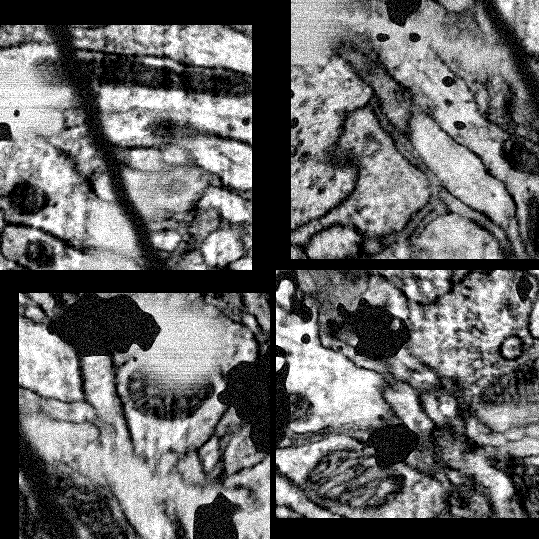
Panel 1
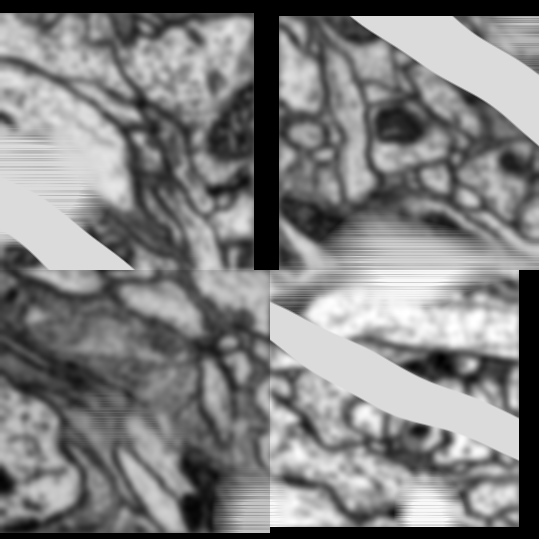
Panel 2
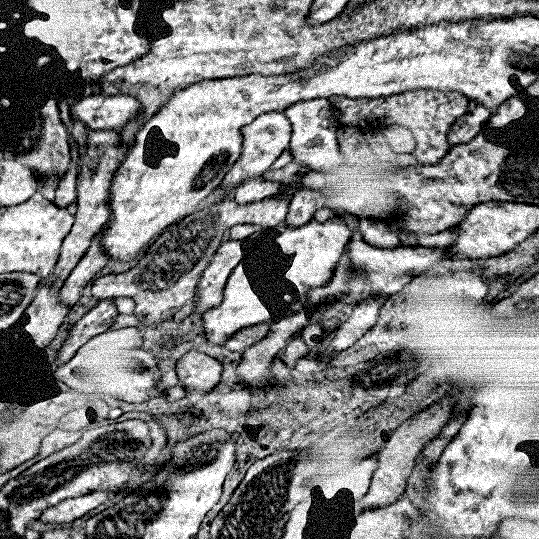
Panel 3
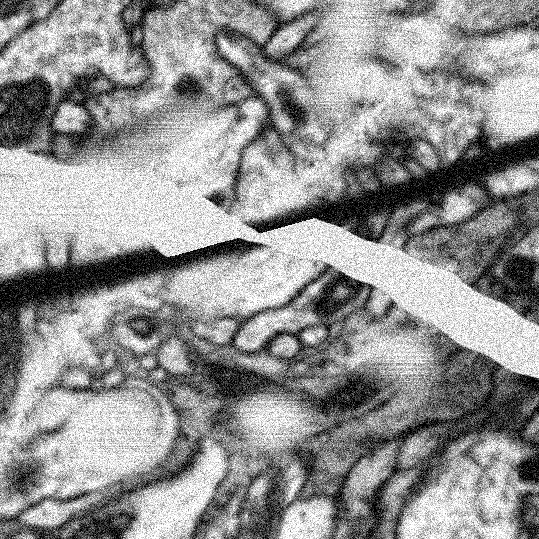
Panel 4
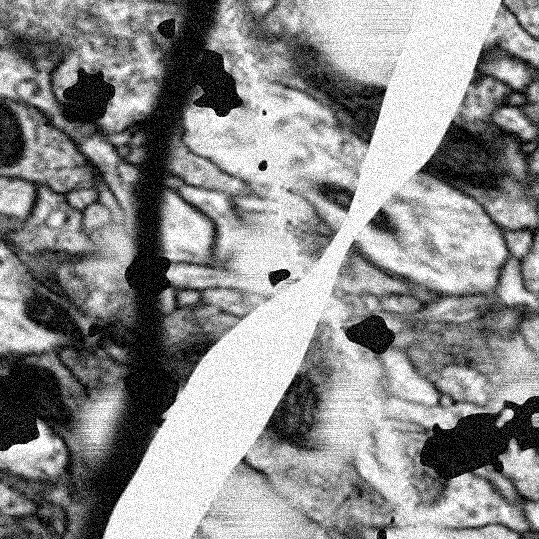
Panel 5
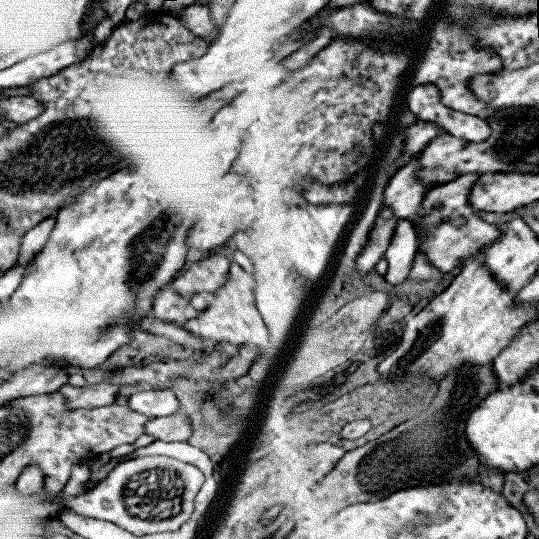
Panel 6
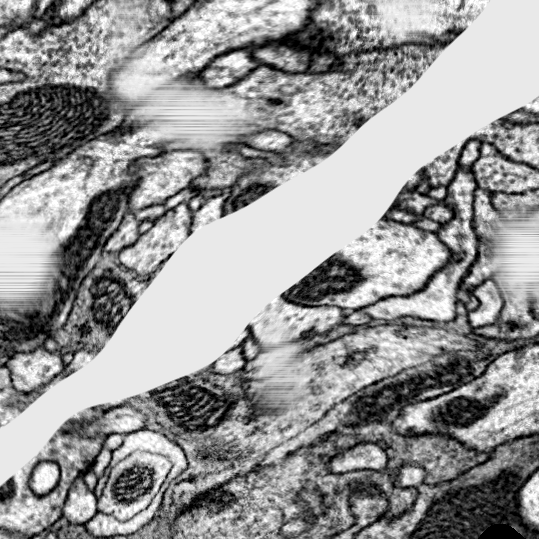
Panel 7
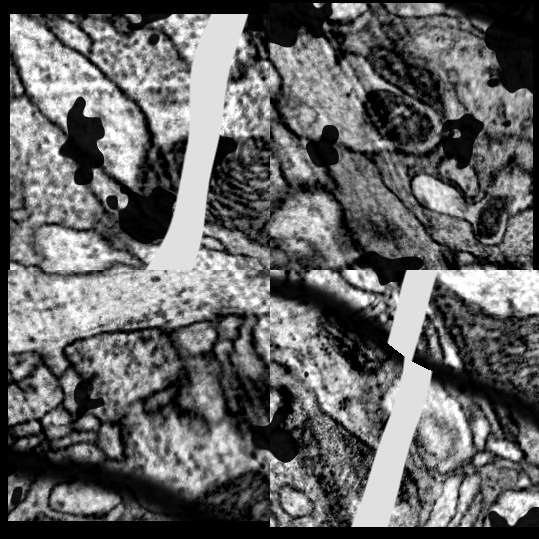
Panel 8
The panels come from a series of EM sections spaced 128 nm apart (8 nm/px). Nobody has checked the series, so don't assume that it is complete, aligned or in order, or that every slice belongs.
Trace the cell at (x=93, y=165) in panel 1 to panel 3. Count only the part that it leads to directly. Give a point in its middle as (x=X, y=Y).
(x=430, y=114)

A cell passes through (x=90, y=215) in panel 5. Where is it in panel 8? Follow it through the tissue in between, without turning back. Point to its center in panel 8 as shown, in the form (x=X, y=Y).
(x=84, y=495)

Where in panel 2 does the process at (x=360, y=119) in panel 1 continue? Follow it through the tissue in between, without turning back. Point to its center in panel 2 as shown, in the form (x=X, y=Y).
(x=98, y=496)

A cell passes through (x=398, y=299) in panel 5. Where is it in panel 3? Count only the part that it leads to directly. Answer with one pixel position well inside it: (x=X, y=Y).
(x=99, y=320)

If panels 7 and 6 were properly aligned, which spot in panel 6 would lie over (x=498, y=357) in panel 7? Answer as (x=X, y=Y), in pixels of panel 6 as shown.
(x=409, y=317)

